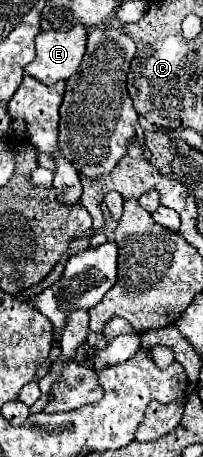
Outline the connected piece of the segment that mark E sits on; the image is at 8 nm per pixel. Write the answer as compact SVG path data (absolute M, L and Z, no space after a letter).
M78 24L68 32L40 32L36 36L36 58L24 72L46 86L58 80L68 80L76 74L86 52L86 26Z

